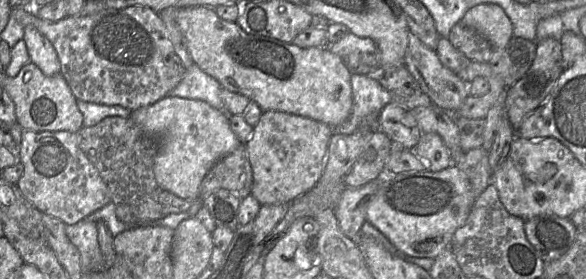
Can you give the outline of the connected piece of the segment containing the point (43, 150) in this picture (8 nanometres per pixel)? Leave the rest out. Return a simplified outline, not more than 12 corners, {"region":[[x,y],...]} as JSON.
{"region":[[24,130],[17,182],[75,224],[110,203],[69,131]]}

